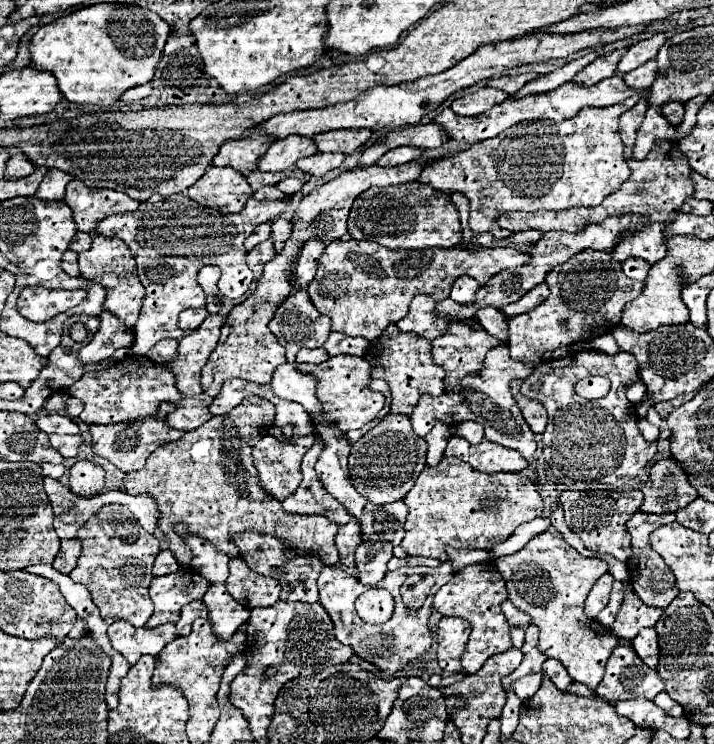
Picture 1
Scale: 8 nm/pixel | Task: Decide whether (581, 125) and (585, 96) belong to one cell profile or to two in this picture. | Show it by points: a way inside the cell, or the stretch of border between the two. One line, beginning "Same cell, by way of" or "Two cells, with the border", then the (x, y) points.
Two cells, with the border (527, 121), (549, 120), (560, 123), (561, 121), (571, 119), (571, 117), (576, 117), (577, 113), (584, 108), (610, 107), (621, 104), (636, 92)

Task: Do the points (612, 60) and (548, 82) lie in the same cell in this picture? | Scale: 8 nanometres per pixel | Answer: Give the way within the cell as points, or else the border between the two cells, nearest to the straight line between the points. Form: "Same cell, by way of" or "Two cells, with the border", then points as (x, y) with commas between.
Two cells, with the border (573, 80), (577, 73), (588, 68), (593, 61), (600, 57)

